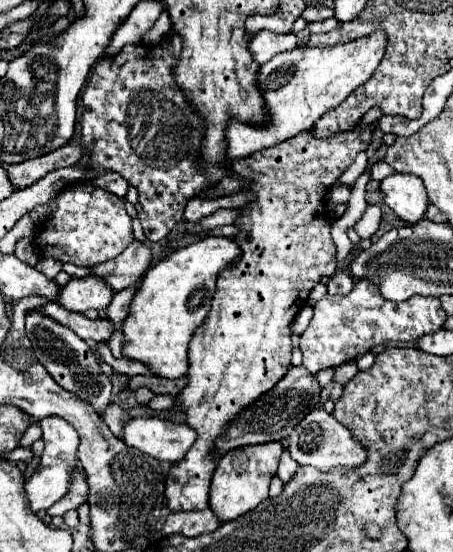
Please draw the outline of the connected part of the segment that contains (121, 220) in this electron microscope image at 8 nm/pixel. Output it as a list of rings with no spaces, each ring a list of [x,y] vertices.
[[[72,184],[60,192],[58,210],[40,224],[34,240],[44,256],[90,268],[116,258],[132,238],[132,224],[122,198],[90,184]]]

